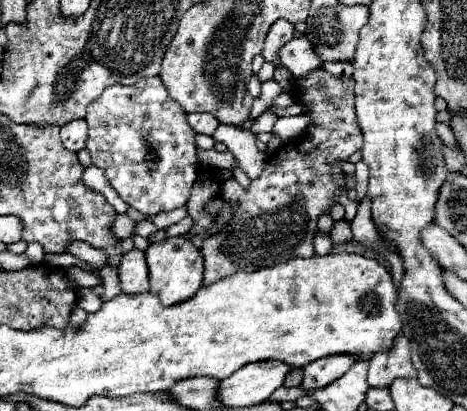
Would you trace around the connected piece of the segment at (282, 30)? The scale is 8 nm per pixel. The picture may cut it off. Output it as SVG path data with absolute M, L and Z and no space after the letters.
M277 20L277 22L271 26L271 30L269 30L267 38L265 38L263 58L265 58L267 62L273 62L275 66L279 66L279 62L277 62L277 50L279 50L283 44L287 44L287 40L291 40L291 38L293 38L293 24L287 22L287 20Z

